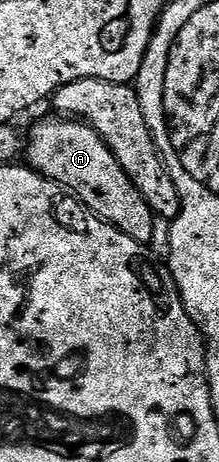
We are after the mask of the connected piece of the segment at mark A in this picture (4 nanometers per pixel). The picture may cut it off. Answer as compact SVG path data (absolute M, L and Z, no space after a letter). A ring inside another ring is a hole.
M52 115L49 121L40 121L26 137L27 164L42 177L68 189L80 197L82 204L100 220L130 235L138 244L147 246L158 224L151 207L142 199L134 183L122 171L116 156L107 143L93 131L92 126L80 119L61 119Z

